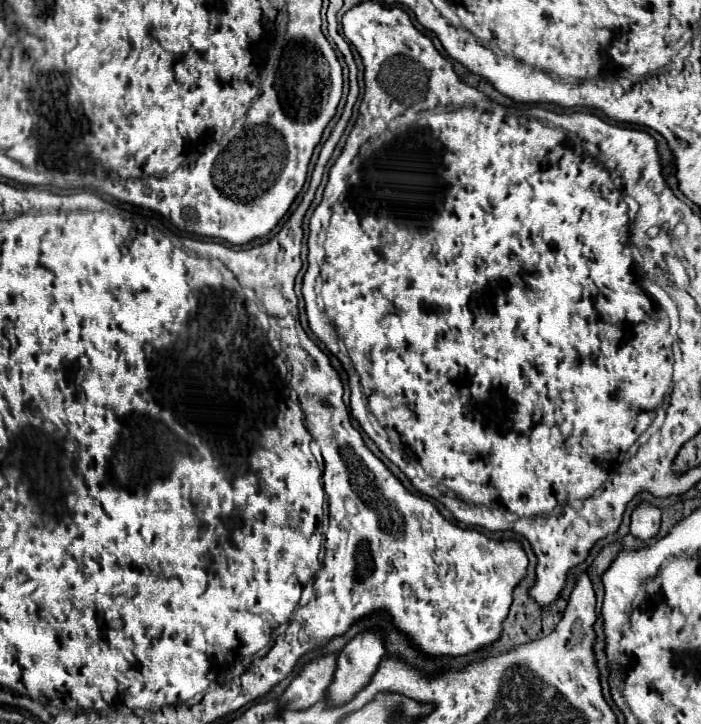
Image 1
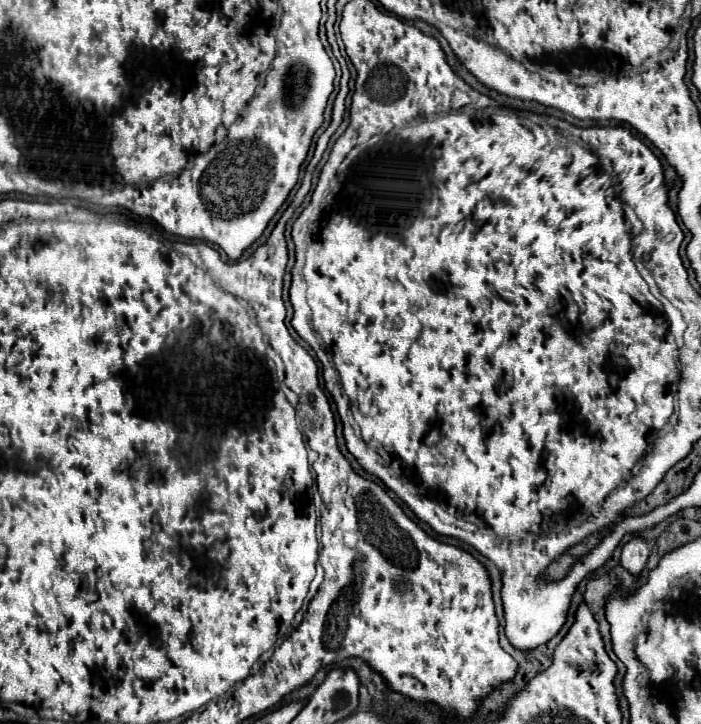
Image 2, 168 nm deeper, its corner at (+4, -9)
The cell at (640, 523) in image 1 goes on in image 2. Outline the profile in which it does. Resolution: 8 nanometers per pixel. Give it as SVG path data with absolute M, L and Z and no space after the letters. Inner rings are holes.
M634 538L630 540L624 550L622 550L622 558L620 558L620 564L626 572L630 572L634 578L640 576L640 572L644 570L646 566L646 560L650 556L650 550L648 550L648 544L642 540L642 538Z

